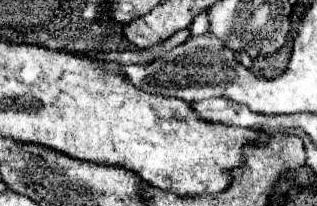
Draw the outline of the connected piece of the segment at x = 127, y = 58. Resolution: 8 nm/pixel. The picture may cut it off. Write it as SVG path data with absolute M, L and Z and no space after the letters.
M189 28L185 30L179 30L175 32L169 40L163 40L161 44L155 44L151 48L145 48L145 50L129 50L129 52L111 52L111 54L91 54L95 58L103 58L103 60L113 60L113 62L119 62L119 64L149 64L153 58L159 58L163 56L165 52L169 52L171 48L175 48L179 42L183 44L185 40L189 38Z

